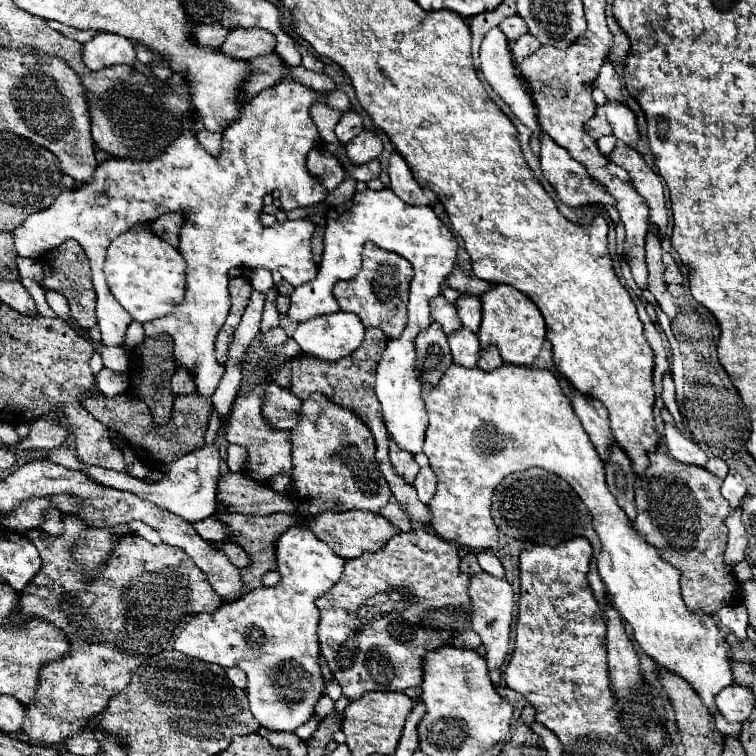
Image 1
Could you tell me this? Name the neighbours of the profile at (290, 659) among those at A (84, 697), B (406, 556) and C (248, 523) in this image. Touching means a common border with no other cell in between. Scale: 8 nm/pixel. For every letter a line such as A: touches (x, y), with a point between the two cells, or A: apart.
A: touches (187, 621)
B: touches (318, 620)
C: touches (274, 542)

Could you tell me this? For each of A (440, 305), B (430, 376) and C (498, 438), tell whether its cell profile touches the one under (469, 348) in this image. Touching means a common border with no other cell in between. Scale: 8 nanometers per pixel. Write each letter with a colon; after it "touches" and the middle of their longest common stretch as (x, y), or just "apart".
A: touches (454, 330)
B: touches (449, 348)
C: touches (463, 365)

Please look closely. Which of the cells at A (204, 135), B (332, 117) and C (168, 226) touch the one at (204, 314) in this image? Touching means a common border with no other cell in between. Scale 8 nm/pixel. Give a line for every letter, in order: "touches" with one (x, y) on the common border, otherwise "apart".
A: touches (205, 149)
B: touches (315, 123)
C: touches (179, 227)

